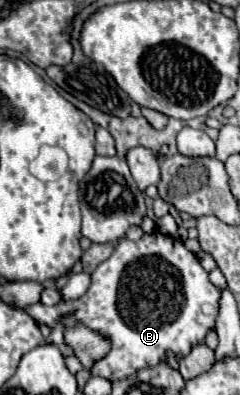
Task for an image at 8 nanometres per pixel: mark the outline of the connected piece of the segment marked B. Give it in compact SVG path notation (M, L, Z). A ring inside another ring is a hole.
M161 231L145 233L139 241L121 239L115 245L113 255L103 261L93 271L93 283L87 289L87 293L71 303L57 303L55 307L45 307L41 303L27 305L25 311L39 323L45 323L53 327L57 321L63 321L65 327L75 325L77 321L85 323L87 327L95 331L103 331L103 335L111 337L111 355L103 359L103 363L95 363L91 369L93 375L101 375L105 379L125 379L127 375L135 373L143 367L153 367L157 361L165 361L165 351L171 349L177 357L187 351L187 347L193 347L195 343L205 341L205 333L215 323L215 311L219 311L219 289L209 281L207 271L201 267L199 259L175 237L163 235ZM69 311L73 311L71 317L65 317Z

